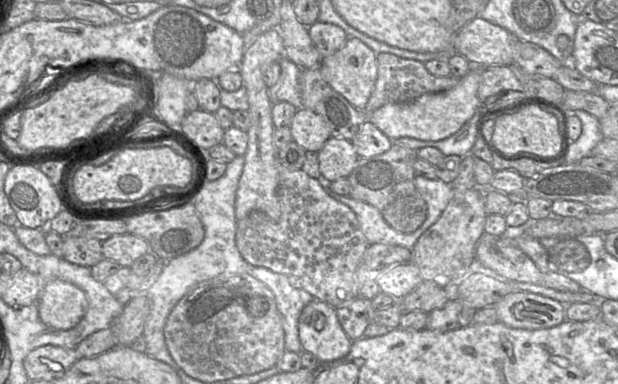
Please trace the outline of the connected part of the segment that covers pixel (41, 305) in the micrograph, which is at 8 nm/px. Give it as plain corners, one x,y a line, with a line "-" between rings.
53,280
37,299
39,319
47,327
67,331
78,325
88,308
85,293
73,284

